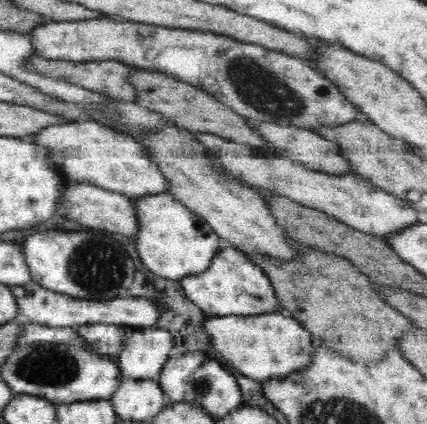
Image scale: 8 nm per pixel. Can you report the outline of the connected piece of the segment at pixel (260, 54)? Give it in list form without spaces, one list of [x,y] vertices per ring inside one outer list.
[[[106,17],[45,21],[34,26],[29,35],[34,52],[41,58],[69,62],[116,60],[139,70],[159,71],[207,91],[255,126],[274,122],[315,131],[319,126],[347,124],[362,117],[337,85],[308,61],[211,31],[170,29]]]

